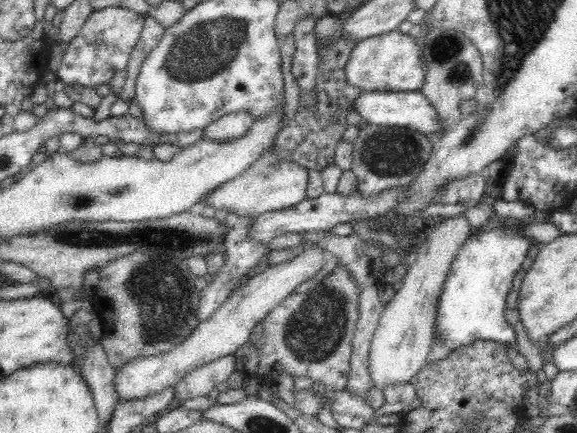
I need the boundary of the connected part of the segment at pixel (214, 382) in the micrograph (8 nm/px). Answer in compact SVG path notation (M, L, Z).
M234 354L225 356L193 370L174 387L174 398L183 403L188 399L208 397L220 383L227 381L236 370Z

